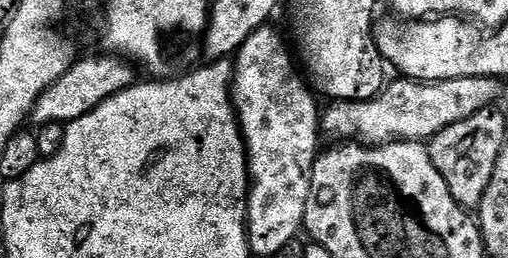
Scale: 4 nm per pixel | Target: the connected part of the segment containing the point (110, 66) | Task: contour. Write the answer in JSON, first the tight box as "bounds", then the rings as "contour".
{"bounds":[30,54,136,128],"contour":[[[114,54],[91,55],[88,59],[76,58],[75,64],[57,77],[41,97],[37,97],[35,108],[31,111],[30,122],[36,128],[44,127],[50,123],[68,124],[77,121],[85,113],[97,109],[109,97],[124,91],[126,87],[136,82],[136,68],[128,60]]]}

